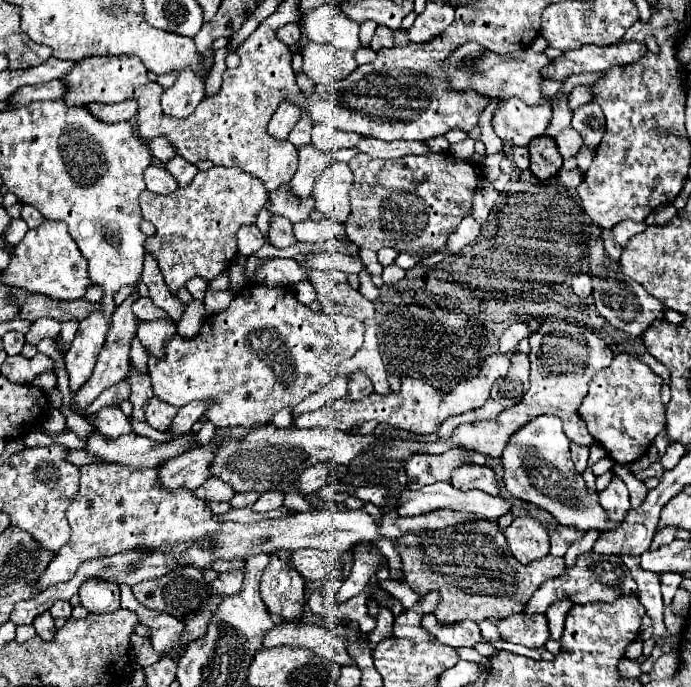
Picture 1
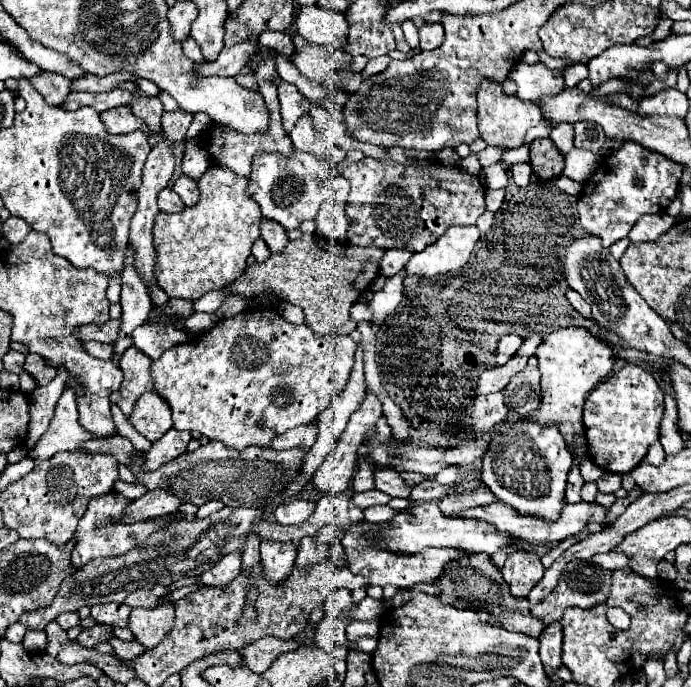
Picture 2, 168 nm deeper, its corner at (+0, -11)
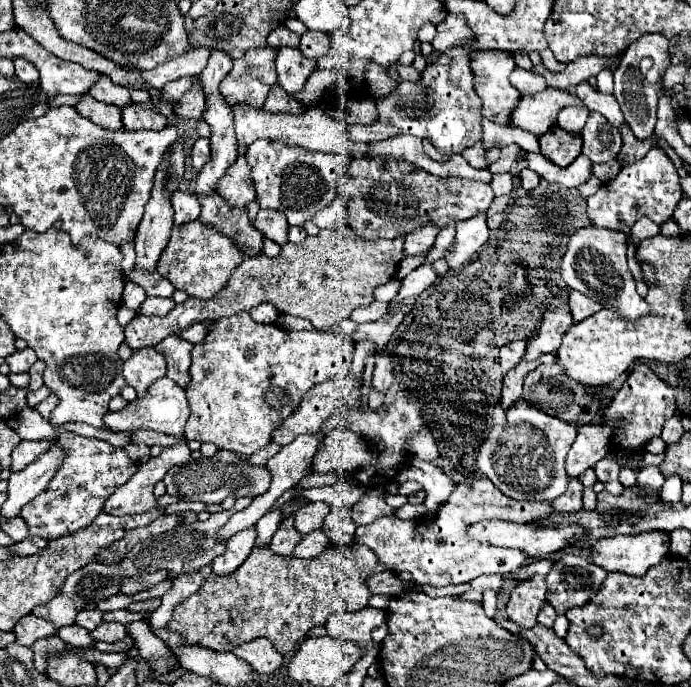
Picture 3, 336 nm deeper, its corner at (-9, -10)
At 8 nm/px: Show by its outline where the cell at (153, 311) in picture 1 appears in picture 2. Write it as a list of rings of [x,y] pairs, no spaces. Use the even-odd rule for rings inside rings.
[[[144,323],[134,329],[132,343],[146,353],[150,359],[160,359],[160,355],[180,343],[186,343],[190,337],[186,331],[176,327],[160,327],[154,323]]]

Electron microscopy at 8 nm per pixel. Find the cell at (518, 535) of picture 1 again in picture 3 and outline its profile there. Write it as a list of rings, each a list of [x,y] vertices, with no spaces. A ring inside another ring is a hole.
[[[529,578],[517,582],[509,594],[509,618],[523,628],[535,626],[537,610],[541,608],[541,602],[545,602],[545,592],[547,586],[543,578]]]

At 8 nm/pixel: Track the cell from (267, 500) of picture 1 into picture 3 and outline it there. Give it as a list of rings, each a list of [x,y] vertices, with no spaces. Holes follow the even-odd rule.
[[[309,502],[307,506],[303,506],[295,512],[295,528],[301,534],[309,534],[309,532],[321,528],[329,510],[331,508],[325,502]]]

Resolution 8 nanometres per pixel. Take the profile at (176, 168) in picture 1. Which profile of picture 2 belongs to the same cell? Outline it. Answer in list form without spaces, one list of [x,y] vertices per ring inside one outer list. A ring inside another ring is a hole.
[[[186,175],[178,177],[172,189],[180,195],[180,199],[186,203],[186,207],[196,205],[196,203],[198,203],[198,199],[200,199],[200,191],[198,191],[196,181],[194,181],[194,179],[188,179]]]

